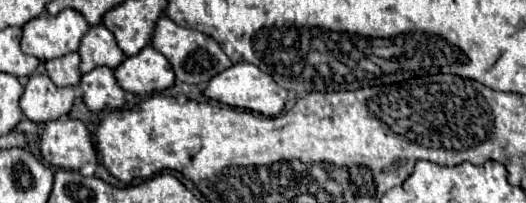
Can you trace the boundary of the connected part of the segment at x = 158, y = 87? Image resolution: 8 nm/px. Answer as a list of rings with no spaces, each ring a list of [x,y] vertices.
[[[150,45],[140,49],[136,55],[126,57],[114,69],[114,77],[124,91],[136,95],[164,91],[174,81],[170,63],[164,59],[164,55],[160,55],[160,51]]]

